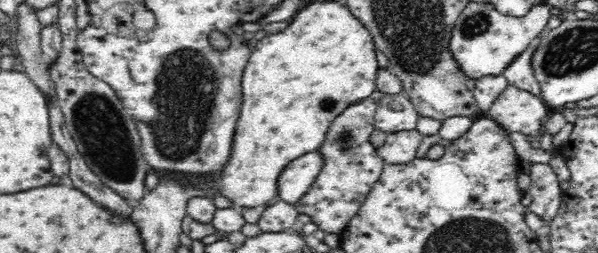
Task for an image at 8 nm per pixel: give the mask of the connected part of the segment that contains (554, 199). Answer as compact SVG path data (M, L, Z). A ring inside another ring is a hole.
M532 163L529 176L531 183L527 192L532 196L529 212L549 222L557 214L562 194L565 191L561 189L555 170L547 164Z

